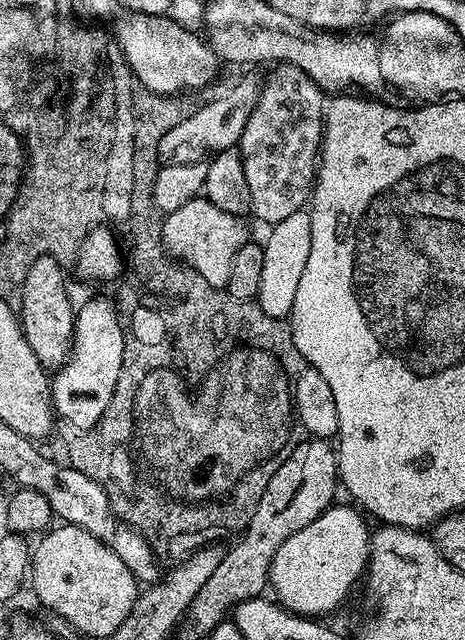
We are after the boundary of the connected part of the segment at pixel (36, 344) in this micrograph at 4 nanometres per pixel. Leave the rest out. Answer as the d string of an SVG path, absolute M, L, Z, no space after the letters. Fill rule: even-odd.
M52 257L34 259L30 271L26 271L22 299L18 306L20 326L24 328L26 343L30 343L30 351L38 355L38 363L48 371L59 369L67 361L72 351L72 332L76 326L74 304L68 298L68 285L60 269L63 269L61 262Z

